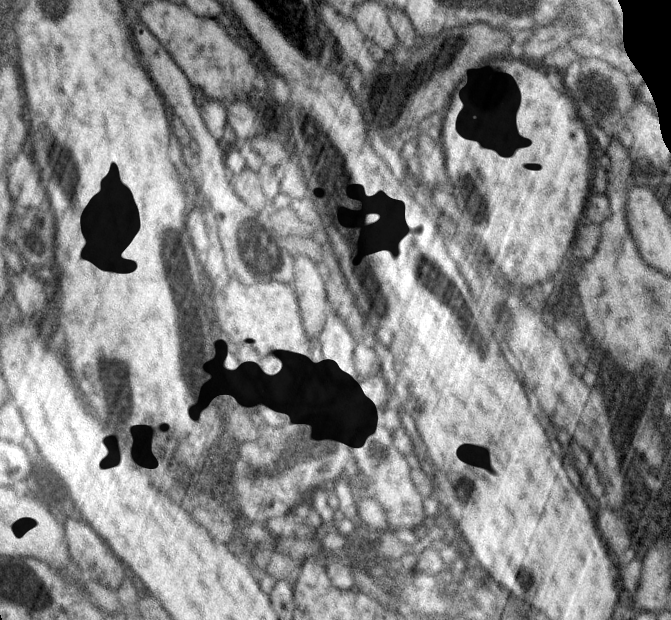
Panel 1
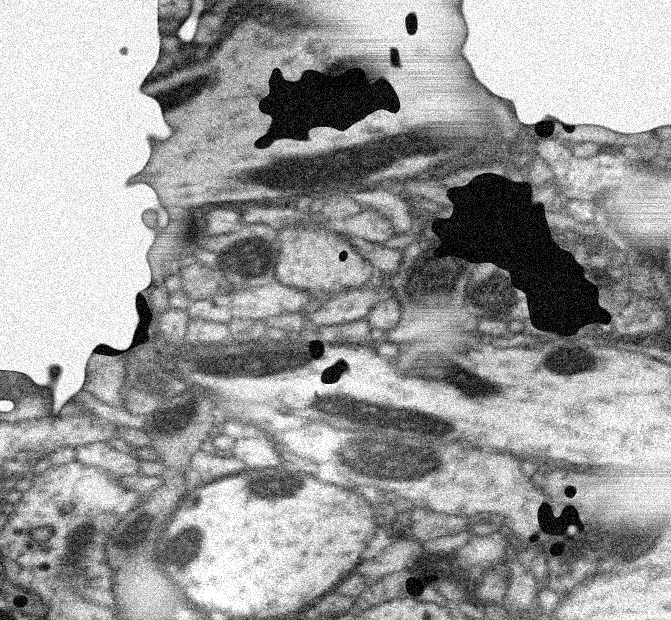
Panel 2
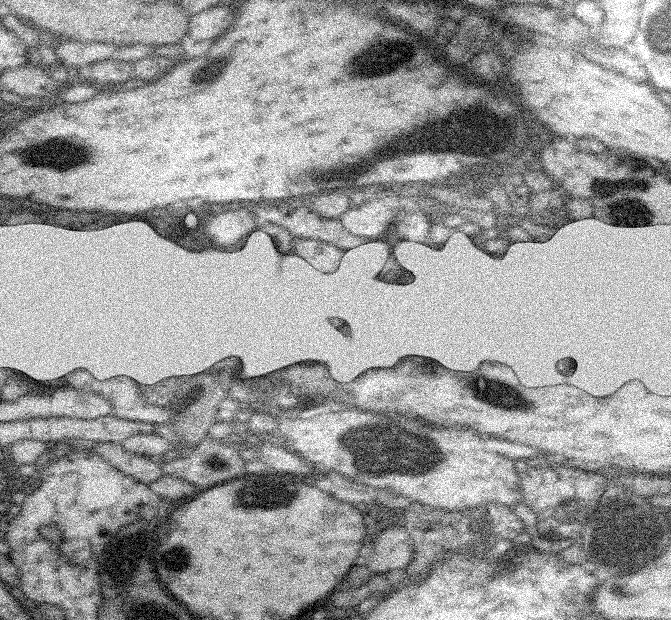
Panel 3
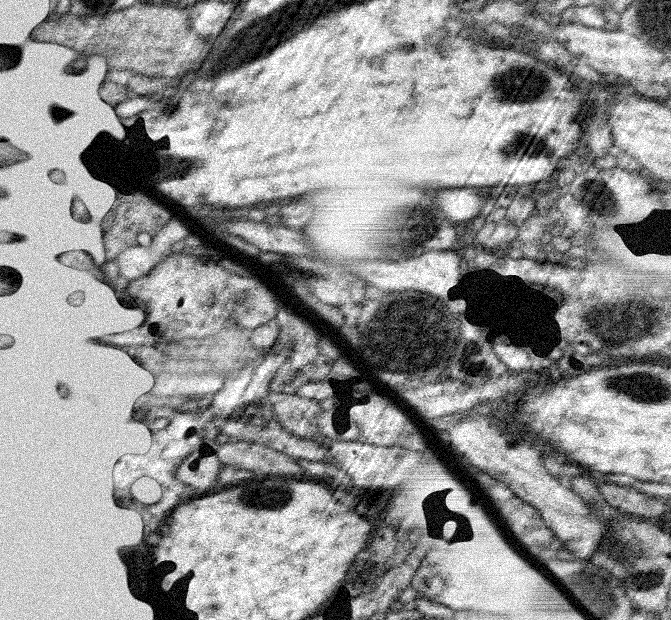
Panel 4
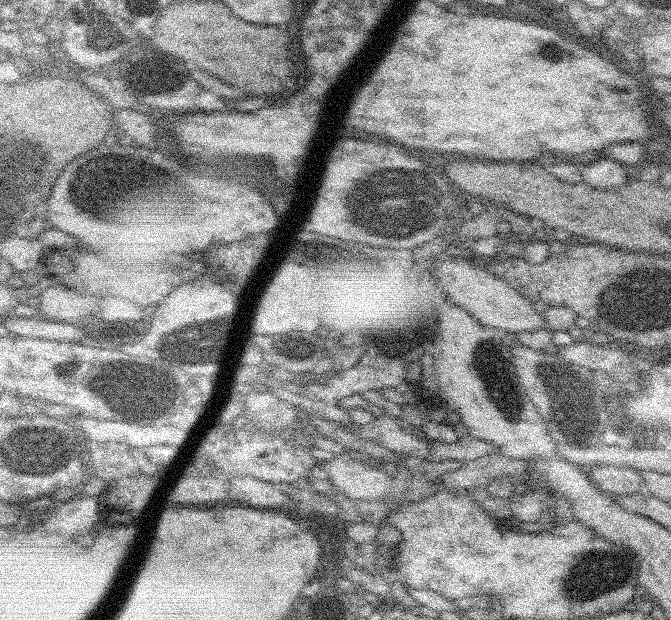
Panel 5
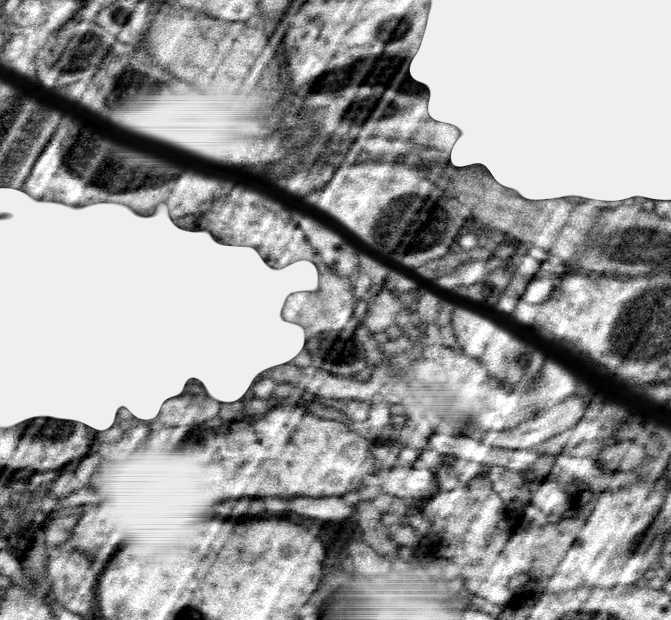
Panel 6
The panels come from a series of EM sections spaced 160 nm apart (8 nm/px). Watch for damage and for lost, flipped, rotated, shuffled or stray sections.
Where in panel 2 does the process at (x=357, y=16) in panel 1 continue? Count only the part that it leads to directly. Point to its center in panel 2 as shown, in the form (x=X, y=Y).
(x=103, y=455)

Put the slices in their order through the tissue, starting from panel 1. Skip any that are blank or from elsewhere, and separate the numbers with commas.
1, 2, 3, 4, 5, 6

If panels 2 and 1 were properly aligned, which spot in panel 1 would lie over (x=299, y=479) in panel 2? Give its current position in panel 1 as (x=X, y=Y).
(x=477, y=212)

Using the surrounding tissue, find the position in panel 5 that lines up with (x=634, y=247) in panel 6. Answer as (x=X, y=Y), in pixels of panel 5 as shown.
(x=635, y=221)

